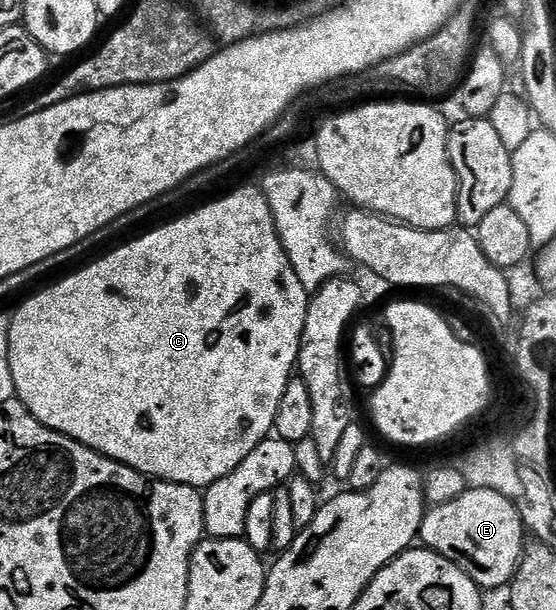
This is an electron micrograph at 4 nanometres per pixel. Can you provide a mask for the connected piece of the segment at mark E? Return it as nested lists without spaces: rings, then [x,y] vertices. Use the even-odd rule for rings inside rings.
[[[466,490],[457,500],[431,506],[423,515],[419,529],[422,545],[445,556],[465,571],[480,591],[499,590],[514,578],[523,558],[525,529],[514,501],[489,490]]]

